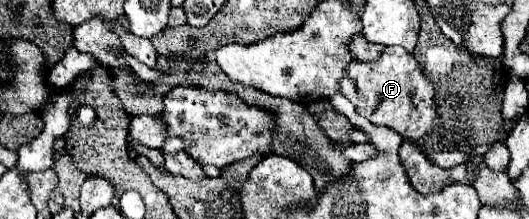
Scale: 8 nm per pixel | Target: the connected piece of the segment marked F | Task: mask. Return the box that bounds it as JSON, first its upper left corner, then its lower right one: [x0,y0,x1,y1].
[339,47,439,141]

